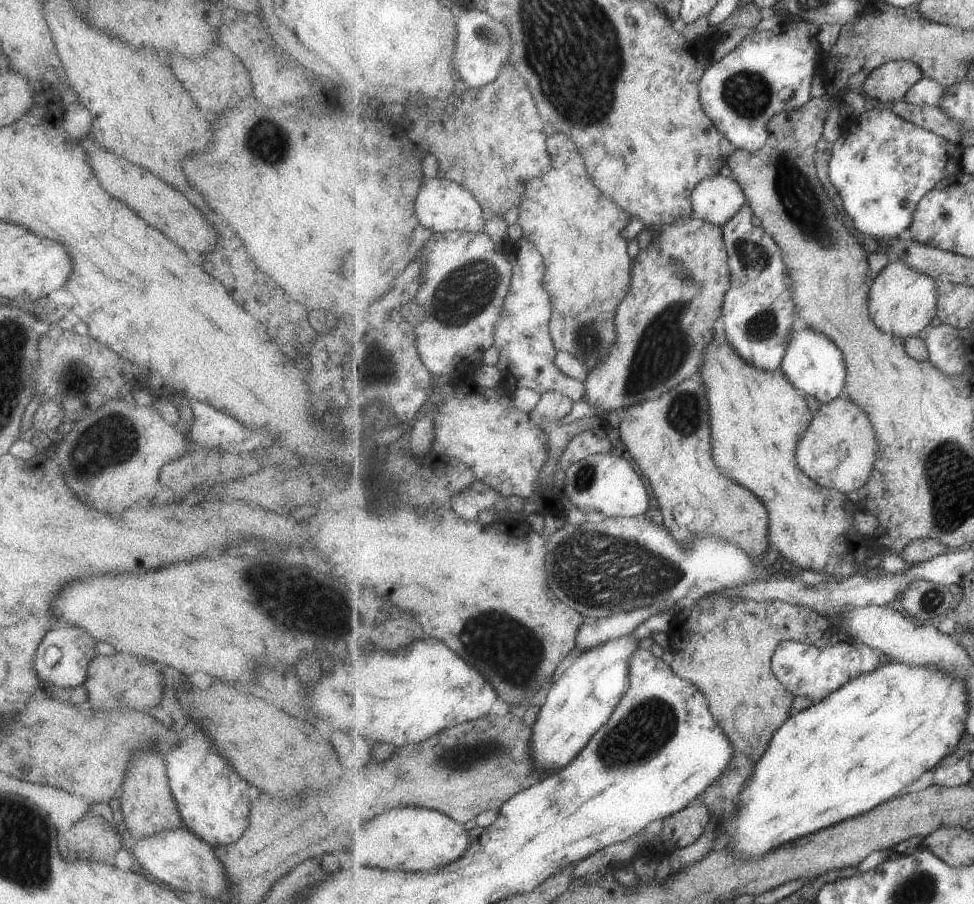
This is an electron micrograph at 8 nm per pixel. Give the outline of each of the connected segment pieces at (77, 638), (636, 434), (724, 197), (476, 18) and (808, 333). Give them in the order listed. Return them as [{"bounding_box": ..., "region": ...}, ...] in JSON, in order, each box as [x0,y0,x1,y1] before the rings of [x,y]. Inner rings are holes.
[{"bounding_box":[33,623,95,689],"region":[[[64,623],[48,630],[41,638],[33,656],[33,667],[38,681],[67,689],[83,685],[87,677],[86,669],[95,657],[95,643],[82,629]]]},{"bounding_box":[620,374,773,564],"region":[[[700,374],[659,398],[624,409],[620,417],[621,441],[651,482],[661,500],[665,522],[675,530],[679,540],[687,540],[693,534],[715,534],[724,541],[739,544],[757,564],[767,561],[769,548],[773,550],[769,544],[769,512],[749,488],[727,478],[715,466],[709,424],[711,408],[707,386]],[[691,510],[691,522],[679,522],[681,518],[689,518]]]},{"bounding_box":[691,174,747,227],"region":[[[717,174],[699,182],[691,200],[693,217],[723,227],[745,206],[747,197],[736,179]]]},{"bounding_box":[455,8,513,86],"region":[[[462,8],[458,11],[458,28],[460,37],[457,52],[459,56],[455,56],[455,68],[459,70],[459,76],[462,80],[465,80],[469,86],[485,86],[495,82],[495,78],[499,76],[499,70],[503,66],[503,62],[509,58],[509,50],[513,46],[513,40],[511,40],[511,34],[507,30],[505,24],[501,24],[499,20],[493,20],[491,14],[483,12],[479,9]]]},{"bounding_box":[782,323,848,405],"region":[[[801,323],[796,325],[793,332],[782,369],[795,388],[802,390],[807,396],[815,397],[821,405],[835,401],[841,396],[843,388],[846,388],[848,369],[842,350],[826,334],[817,334],[809,328],[803,330]]]}]

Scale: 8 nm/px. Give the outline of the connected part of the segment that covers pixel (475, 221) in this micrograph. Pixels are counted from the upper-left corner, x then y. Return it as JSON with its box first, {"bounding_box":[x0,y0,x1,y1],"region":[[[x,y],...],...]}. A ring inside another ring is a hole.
{"bounding_box":[416,175,487,234],"region":[[[436,175],[434,178],[425,179],[419,196],[417,196],[416,213],[427,234],[433,230],[437,233],[461,230],[471,234],[483,233],[485,219],[487,218],[478,198],[463,185],[451,180],[445,180]],[[429,180],[429,182],[425,182]]]}

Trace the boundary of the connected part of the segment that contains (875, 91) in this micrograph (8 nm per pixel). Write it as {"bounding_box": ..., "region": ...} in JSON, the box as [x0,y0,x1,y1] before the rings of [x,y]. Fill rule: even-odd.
{"bounding_box":[862,61,924,103],"region":[[[890,61],[871,72],[862,87],[871,99],[881,103],[903,101],[924,78],[922,68],[910,61]]]}

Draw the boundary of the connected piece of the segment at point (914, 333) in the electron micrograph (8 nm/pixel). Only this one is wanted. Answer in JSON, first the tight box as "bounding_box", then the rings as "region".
{"bounding_box":[870,262,939,340],"region":[[[907,262],[890,263],[881,273],[877,274],[875,285],[870,291],[870,312],[880,330],[907,340],[917,337],[923,328],[931,324],[938,315],[939,282],[930,275],[922,274]]]}

